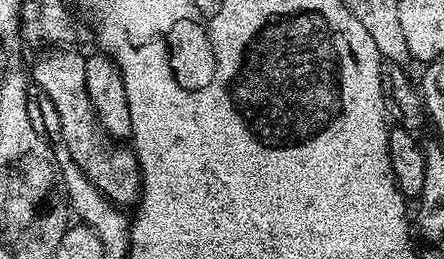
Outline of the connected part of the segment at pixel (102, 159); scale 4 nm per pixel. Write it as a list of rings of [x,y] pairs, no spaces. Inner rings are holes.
[[[56,46],[45,56],[36,60],[36,65],[30,68],[30,80],[35,87],[41,88],[54,102],[58,109],[58,119],[62,121],[62,134],[60,140],[68,152],[70,158],[82,168],[82,173],[106,196],[106,198],[117,206],[135,205],[140,199],[142,185],[140,182],[140,163],[131,147],[120,142],[110,142],[110,137],[100,125],[100,119],[96,116],[94,106],[90,102],[90,94],[86,90],[86,56],[85,53],[75,52],[72,46]]]

